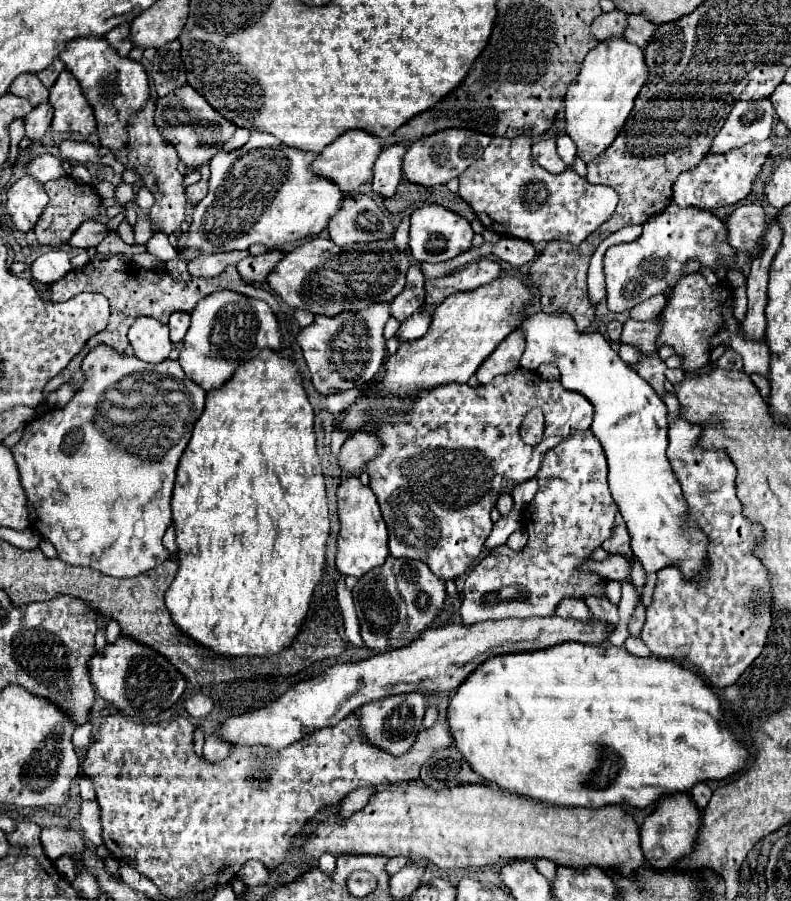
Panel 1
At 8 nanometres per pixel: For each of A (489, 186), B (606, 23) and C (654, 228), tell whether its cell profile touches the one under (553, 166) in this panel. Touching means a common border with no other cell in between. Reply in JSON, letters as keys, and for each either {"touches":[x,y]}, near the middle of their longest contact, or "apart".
{"A":{"touches":[541,166]},"B":"apart","C":"apart"}

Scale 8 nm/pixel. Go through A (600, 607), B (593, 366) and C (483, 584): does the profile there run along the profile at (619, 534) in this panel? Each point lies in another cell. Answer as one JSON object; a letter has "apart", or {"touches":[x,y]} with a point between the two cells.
{"A":"apart","B":{"touches":[628,534]},"C":{"touches":[611,530]}}

